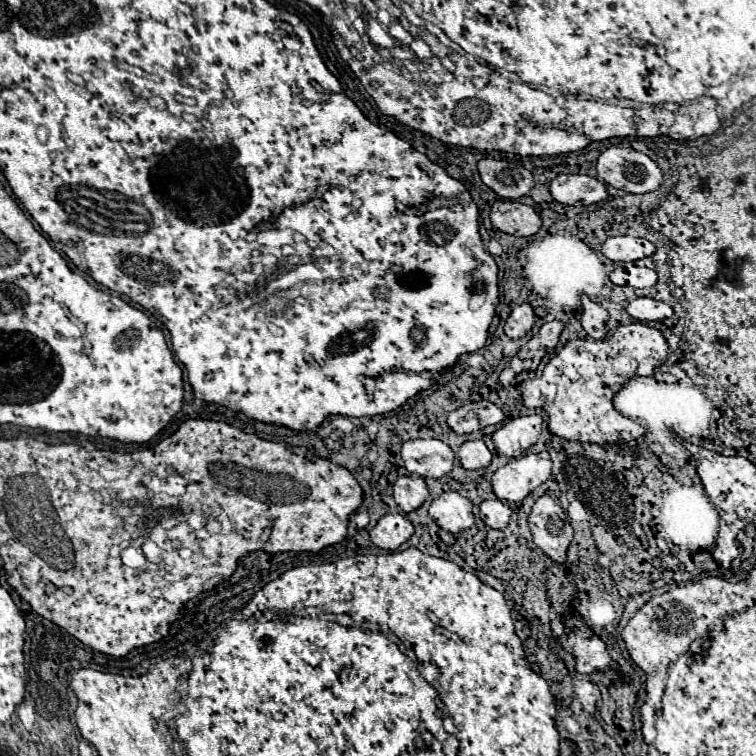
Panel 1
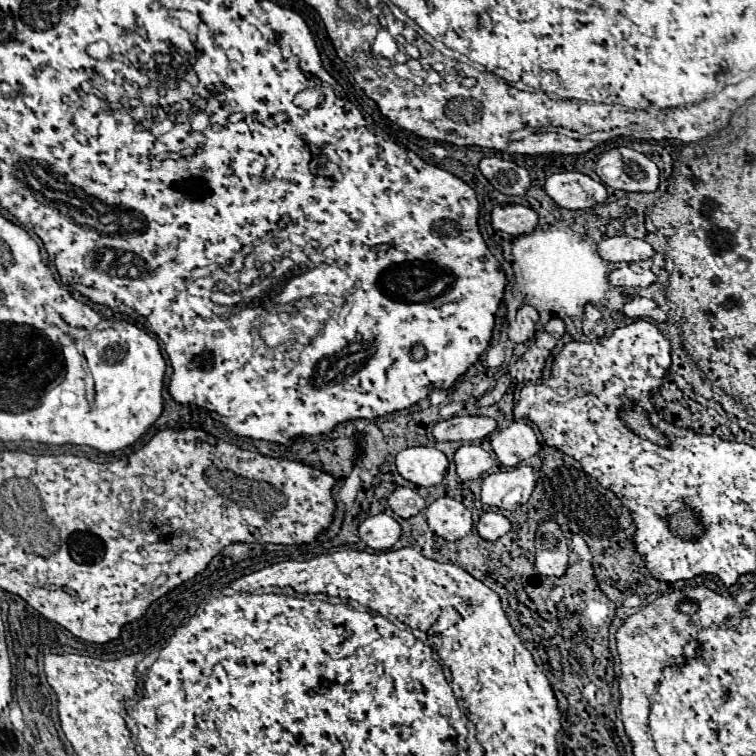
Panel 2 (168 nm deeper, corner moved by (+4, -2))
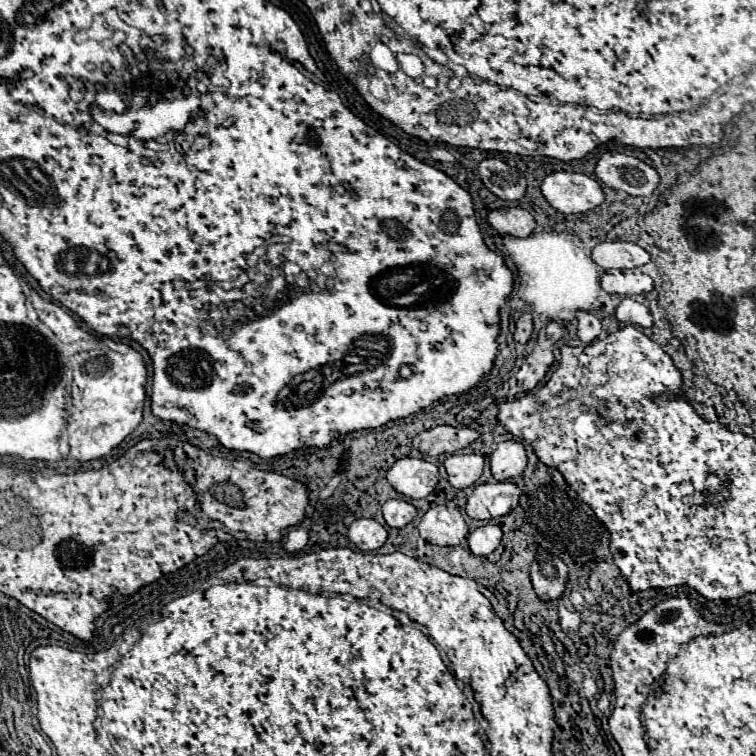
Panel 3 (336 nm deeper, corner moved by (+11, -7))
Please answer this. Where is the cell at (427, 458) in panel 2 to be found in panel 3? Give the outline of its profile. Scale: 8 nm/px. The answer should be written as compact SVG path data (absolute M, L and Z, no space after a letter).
M398 459L386 473L388 483L408 499L424 499L438 485L438 467L424 459Z

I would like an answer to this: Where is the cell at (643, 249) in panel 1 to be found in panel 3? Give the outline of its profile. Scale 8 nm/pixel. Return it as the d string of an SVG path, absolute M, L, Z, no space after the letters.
M612 241L596 245L592 259L604 269L636 269L646 265L650 261L650 255L636 243Z

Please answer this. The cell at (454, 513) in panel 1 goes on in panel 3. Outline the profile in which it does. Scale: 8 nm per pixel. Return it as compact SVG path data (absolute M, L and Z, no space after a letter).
M436 505L420 521L420 537L432 545L460 545L466 541L468 525L460 511L446 505Z

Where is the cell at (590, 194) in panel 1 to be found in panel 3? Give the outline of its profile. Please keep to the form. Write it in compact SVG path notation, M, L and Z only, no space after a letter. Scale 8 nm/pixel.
M556 171L542 181L542 195L562 213L584 213L604 201L604 191L594 177L574 171Z

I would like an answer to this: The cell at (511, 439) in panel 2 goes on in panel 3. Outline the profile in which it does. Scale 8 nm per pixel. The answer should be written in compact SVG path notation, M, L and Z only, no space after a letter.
M518 441L500 443L490 455L490 469L496 481L508 481L524 473L526 469L526 451Z

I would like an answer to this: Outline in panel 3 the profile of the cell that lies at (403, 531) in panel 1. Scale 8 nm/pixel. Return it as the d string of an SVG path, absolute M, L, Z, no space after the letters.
M356 519L348 529L348 537L360 551L376 551L384 545L388 533L376 519Z

